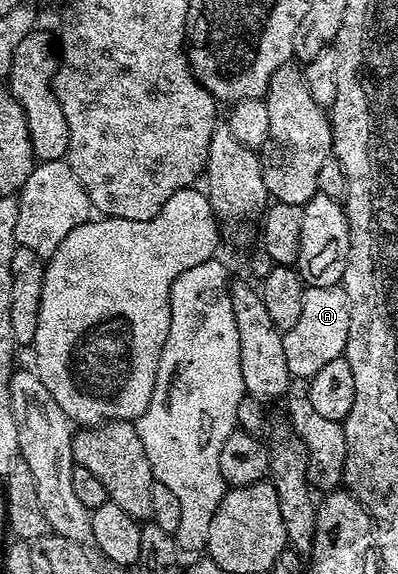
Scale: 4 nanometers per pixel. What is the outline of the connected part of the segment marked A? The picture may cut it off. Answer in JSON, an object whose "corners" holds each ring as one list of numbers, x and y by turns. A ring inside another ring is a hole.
{"corners":[[343,286,308,287,304,292,302,317,298,317,298,325,283,332,289,376,309,380,314,373,318,373,318,369,341,358,349,333,350,301]]}

